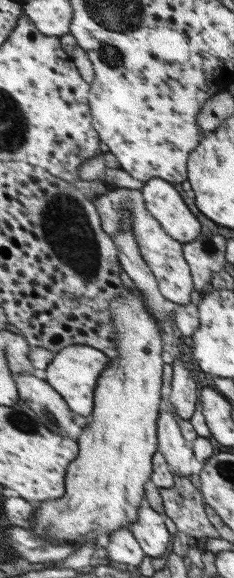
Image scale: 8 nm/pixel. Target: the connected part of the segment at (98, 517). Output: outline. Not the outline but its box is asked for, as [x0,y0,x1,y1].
[33,288,167,545]

